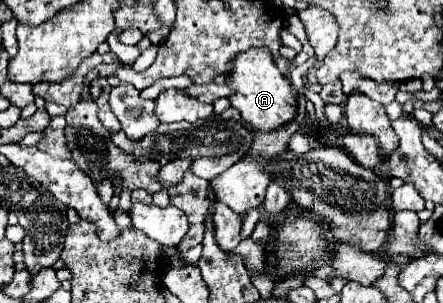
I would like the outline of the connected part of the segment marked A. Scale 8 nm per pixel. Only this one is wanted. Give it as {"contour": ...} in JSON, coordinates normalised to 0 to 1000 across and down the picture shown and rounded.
{"contour":[[[564,158],[524,191],[524,231],[510,244],[510,277],[528,297],[515,323],[519,350],[533,356],[555,409],[587,436],[623,429],[650,409],[668,376],[668,304],[650,264],[628,238],[619,185],[600,158]]]}

